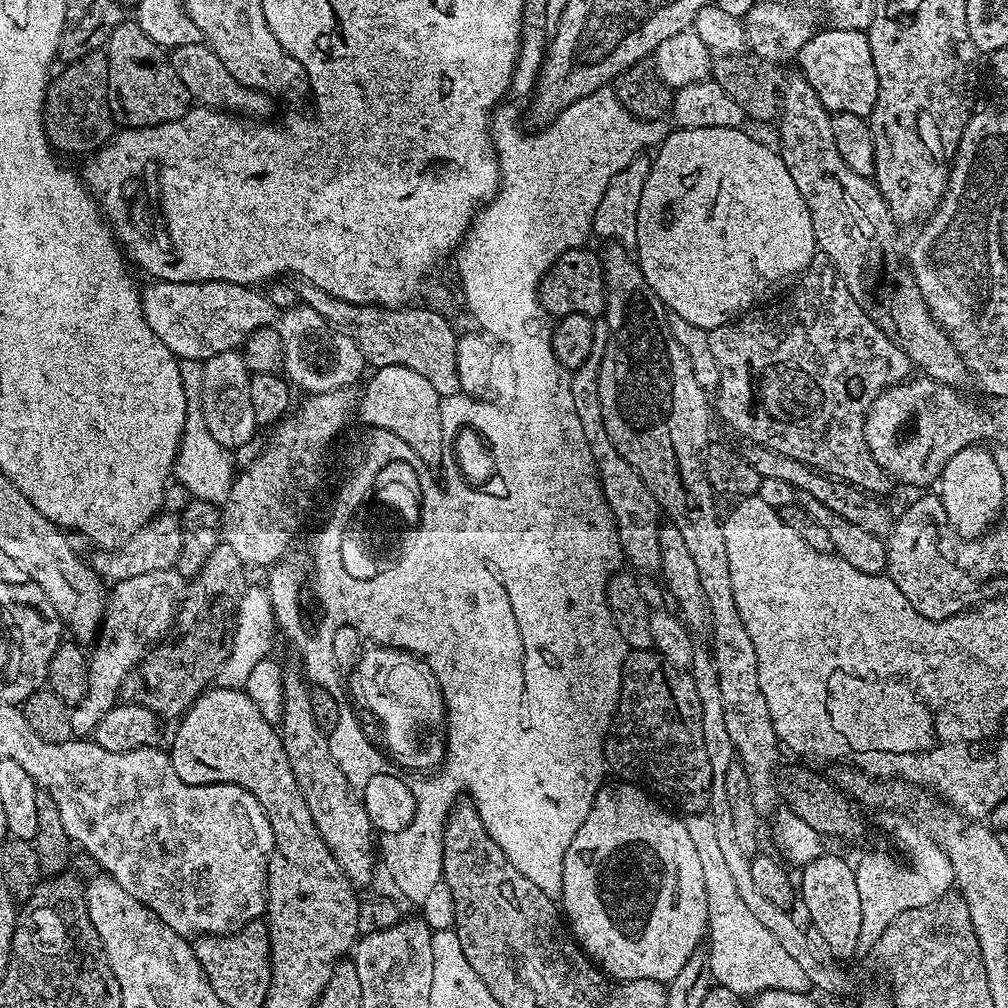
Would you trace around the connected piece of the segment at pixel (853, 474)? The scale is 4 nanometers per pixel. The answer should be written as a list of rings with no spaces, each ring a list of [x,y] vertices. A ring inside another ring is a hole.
[[[817,254],[812,257],[806,271],[800,273],[800,279],[793,283],[790,291],[783,298],[775,302],[769,302],[763,306],[753,307],[752,311],[743,313],[735,320],[729,320],[726,326],[718,326],[708,332],[710,350],[714,350],[714,358],[720,367],[720,387],[718,389],[720,397],[715,397],[714,408],[720,411],[720,416],[724,419],[724,424],[732,432],[737,432],[741,436],[741,441],[750,444],[763,444],[765,448],[774,450],[778,454],[786,454],[786,458],[794,458],[798,462],[808,464],[818,472],[823,472],[825,476],[833,477],[837,480],[844,480],[854,488],[860,488],[869,494],[880,494],[886,483],[884,471],[874,462],[870,454],[870,446],[866,446],[866,418],[870,406],[880,395],[892,388],[896,384],[905,383],[913,371],[914,365],[910,362],[907,354],[900,349],[899,344],[887,331],[884,332],[864,313],[864,308],[859,304],[857,293],[848,288],[848,284],[840,277],[840,271],[831,264],[828,257]]]

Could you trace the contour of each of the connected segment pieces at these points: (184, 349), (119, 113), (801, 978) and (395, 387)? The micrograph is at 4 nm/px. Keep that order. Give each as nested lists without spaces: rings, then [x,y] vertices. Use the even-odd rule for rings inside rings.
[[[158,280],[143,285],[139,300],[153,336],[162,338],[180,360],[203,362],[214,358],[214,354],[235,352],[260,327],[270,327],[282,338],[283,375],[304,394],[348,388],[366,369],[362,350],[353,336],[333,327],[308,307],[279,308],[263,291],[247,284]]]
[[[125,22],[110,34],[106,45],[108,58],[108,101],[112,107],[112,119],[124,128],[149,128],[166,122],[174,122],[187,114],[190,97],[186,86],[182,86],[182,78],[174,74],[169,53],[156,45],[143,33],[135,22]]]
[[[693,812],[684,820],[686,830],[698,853],[702,865],[702,882],[706,882],[708,899],[708,930],[706,933],[708,961],[715,983],[734,990],[734,994],[751,998],[766,990],[790,990],[807,993],[810,985],[806,970],[790,958],[790,954],[774,939],[774,934],[758,922],[742,902],[736,889],[734,878],[722,855],[718,837],[714,831],[714,818],[707,812]]]
[[[386,366],[372,372],[364,394],[359,397],[357,417],[370,428],[391,431],[412,450],[419,460],[437,469],[442,460],[443,399],[421,374],[404,366]]]

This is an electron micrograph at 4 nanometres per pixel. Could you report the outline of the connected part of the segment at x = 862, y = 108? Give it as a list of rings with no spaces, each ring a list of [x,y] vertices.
[[[829,27],[823,31],[818,36],[820,48],[807,46],[801,49],[798,55],[799,71],[810,82],[810,86],[814,86],[818,98],[822,98],[822,106],[826,106],[828,112],[871,117],[878,102],[878,74],[870,54],[868,33]]]

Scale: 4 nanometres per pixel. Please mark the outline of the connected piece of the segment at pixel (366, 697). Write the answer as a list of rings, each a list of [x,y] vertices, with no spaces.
[[[375,645],[367,647],[357,660],[355,668],[351,669],[349,693],[357,704],[364,704],[369,712],[383,724],[384,738],[389,750],[395,755],[393,760],[399,767],[409,770],[421,770],[426,762],[434,760],[432,756],[425,756],[422,745],[425,743],[424,732],[433,733],[440,720],[445,717],[444,695],[441,693],[440,683],[430,666],[420,657],[403,652],[388,645]]]

